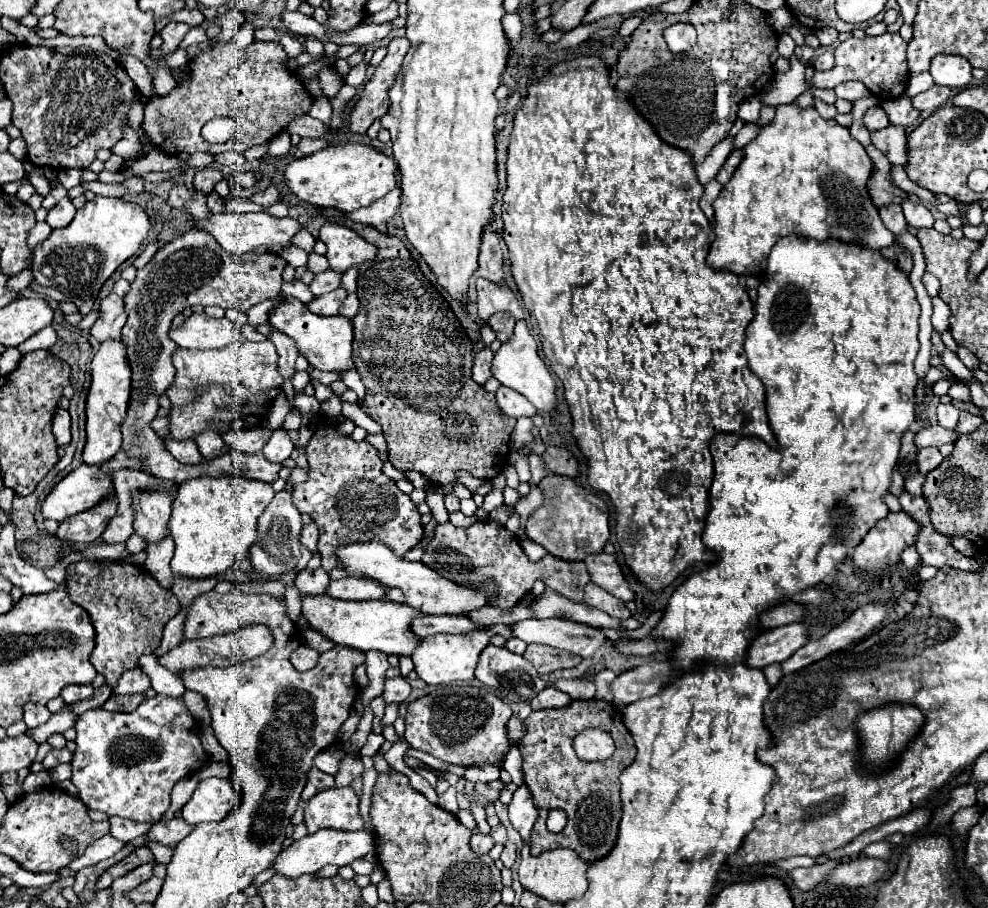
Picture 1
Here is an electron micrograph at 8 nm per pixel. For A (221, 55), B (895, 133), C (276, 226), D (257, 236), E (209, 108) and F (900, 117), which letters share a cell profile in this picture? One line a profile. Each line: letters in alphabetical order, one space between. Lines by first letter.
A E
B
C D
F

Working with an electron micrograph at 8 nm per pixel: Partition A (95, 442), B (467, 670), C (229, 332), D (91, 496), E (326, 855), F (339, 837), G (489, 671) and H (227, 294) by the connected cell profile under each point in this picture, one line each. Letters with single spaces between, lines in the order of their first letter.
A
B
C
D
E F
G
H

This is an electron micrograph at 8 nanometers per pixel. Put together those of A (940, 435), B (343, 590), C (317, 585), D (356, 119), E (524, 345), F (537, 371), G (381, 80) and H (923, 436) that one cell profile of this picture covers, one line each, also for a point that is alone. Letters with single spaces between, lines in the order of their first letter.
A H
B
C
D G
E F

